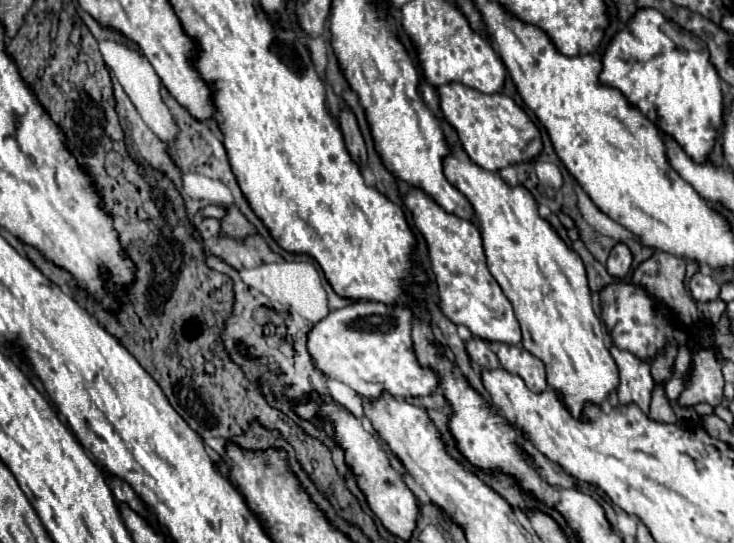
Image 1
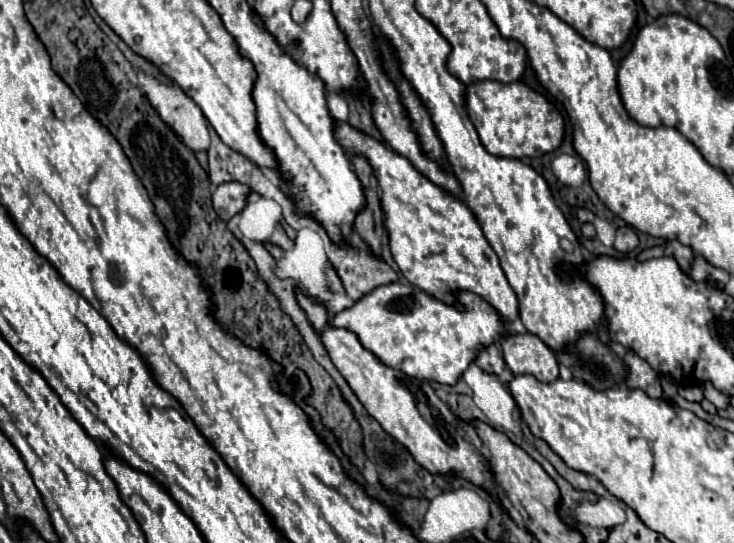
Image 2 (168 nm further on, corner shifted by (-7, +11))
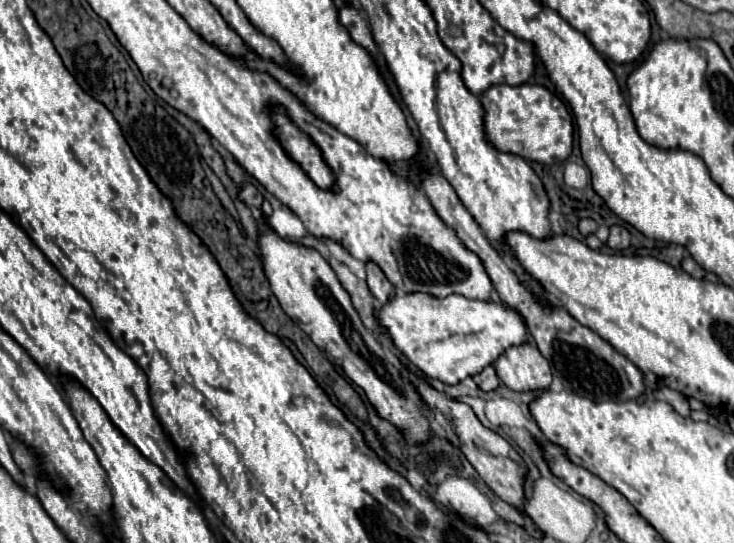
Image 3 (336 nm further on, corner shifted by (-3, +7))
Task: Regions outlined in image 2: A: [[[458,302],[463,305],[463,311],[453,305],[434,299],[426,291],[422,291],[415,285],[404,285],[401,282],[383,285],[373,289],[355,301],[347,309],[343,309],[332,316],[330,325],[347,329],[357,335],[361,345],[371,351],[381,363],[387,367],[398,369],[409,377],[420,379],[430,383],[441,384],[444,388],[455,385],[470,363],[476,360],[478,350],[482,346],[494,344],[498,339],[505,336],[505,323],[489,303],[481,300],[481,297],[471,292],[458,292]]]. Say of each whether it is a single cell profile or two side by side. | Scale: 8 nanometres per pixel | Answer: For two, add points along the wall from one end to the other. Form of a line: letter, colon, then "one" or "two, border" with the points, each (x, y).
A: one

